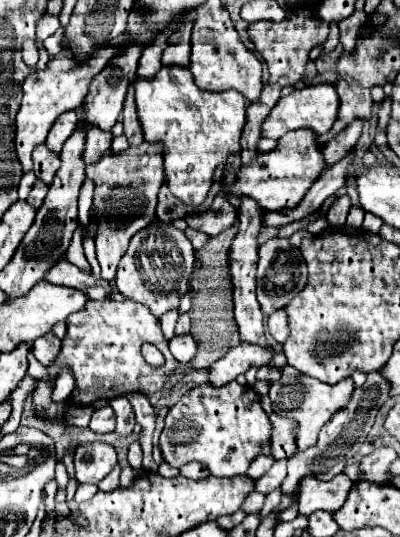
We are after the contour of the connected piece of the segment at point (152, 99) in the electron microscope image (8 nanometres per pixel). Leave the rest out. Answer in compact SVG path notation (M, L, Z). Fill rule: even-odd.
M175 65L161 67L153 77L137 75L133 87L145 141L163 143L169 191L187 205L203 203L213 185L215 167L239 153L239 137L245 125L249 101L237 91L203 91L195 87L189 69Z

